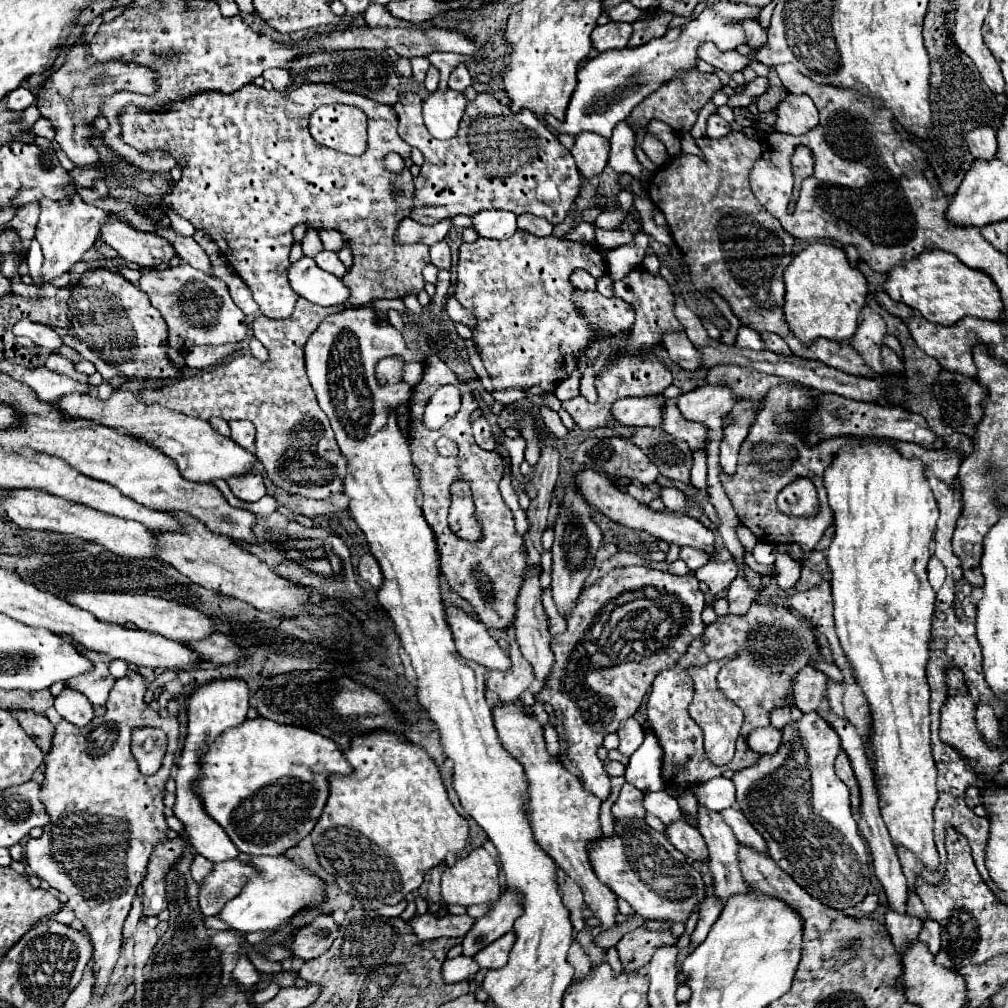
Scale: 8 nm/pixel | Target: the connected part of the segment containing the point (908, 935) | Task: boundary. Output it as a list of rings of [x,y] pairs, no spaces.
[[[886,909],[886,931],[892,937],[892,943],[896,945],[898,953],[902,949],[906,949],[906,945],[910,945],[910,941],[914,941],[918,937],[918,929],[922,927],[922,919],[920,917],[912,917],[908,913],[898,913],[894,909]]]

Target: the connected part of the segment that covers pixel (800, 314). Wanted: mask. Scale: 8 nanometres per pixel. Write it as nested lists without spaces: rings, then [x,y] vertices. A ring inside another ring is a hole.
[[[824,243],[808,245],[804,251],[794,255],[794,261],[784,273],[784,283],[784,319],[802,345],[808,347],[820,337],[842,343],[856,333],[860,311],[866,305],[868,283],[864,275],[848,263],[842,249]]]

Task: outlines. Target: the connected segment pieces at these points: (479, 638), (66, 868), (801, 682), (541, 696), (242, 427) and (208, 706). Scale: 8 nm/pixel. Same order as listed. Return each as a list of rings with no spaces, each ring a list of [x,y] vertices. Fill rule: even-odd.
[[[446,603],[446,621],[450,629],[454,629],[452,637],[456,643],[456,651],[470,661],[484,665],[486,669],[506,671],[510,667],[508,655],[496,645],[496,639],[488,633],[488,629],[474,619],[464,609]]]
[[[128,671],[112,687],[106,703],[108,711],[104,717],[94,717],[86,727],[76,727],[68,721],[60,721],[60,725],[56,725],[52,747],[44,757],[44,781],[40,791],[40,801],[44,803],[50,815],[50,823],[44,827],[42,837],[28,839],[26,843],[26,863],[32,869],[32,873],[38,879],[44,879],[50,887],[68,895],[66,905],[74,909],[76,917],[84,923],[84,929],[90,933],[94,945],[94,995],[102,995],[110,981],[112,969],[120,955],[124,919],[128,917],[138,885],[146,877],[146,863],[150,859],[150,853],[154,851],[154,843],[164,841],[164,831],[168,829],[162,797],[166,793],[166,779],[170,777],[174,767],[180,725],[176,717],[164,719],[152,707],[148,707],[144,703],[144,693],[146,679],[136,671]],[[136,727],[158,727],[168,735],[168,751],[164,755],[162,767],[150,777],[138,771],[136,759],[130,753],[130,735]]]
[[[812,665],[802,667],[794,677],[792,697],[794,705],[800,707],[802,713],[816,711],[818,705],[826,699],[826,675]]]
[[[618,567],[580,591],[576,605],[566,617],[566,631],[550,639],[554,667],[542,689],[534,693],[534,699],[552,705],[556,713],[562,765],[568,771],[576,773],[582,785],[590,789],[598,799],[604,801],[610,795],[610,779],[596,751],[600,749],[608,733],[618,731],[622,719],[632,717],[638,711],[658,671],[674,665],[674,661],[678,661],[678,657],[686,653],[688,645],[702,635],[704,623],[700,619],[700,613],[704,605],[706,603],[702,591],[698,589],[698,579],[690,573],[684,577],[676,577],[670,573],[656,573],[654,569],[646,567]],[[646,587],[660,587],[660,593],[676,599],[670,613],[670,625],[676,625],[674,629],[648,625],[650,615],[646,613],[638,615],[638,619],[646,621],[644,629],[638,631],[634,629],[632,613],[620,623],[622,627],[626,625],[626,629],[604,625],[600,617],[604,615],[604,609],[606,605],[610,605],[610,601],[614,601],[624,591],[640,591]],[[674,613],[678,613],[678,621],[674,619]]]
[[[228,421],[230,425],[230,439],[234,443],[238,443],[244,449],[252,449],[254,447],[254,425],[250,425],[250,421]]]
[[[220,677],[212,679],[200,687],[196,687],[188,695],[188,733],[186,743],[214,743],[218,735],[222,735],[224,729],[236,727],[246,721],[248,711],[248,685],[242,679],[236,677]]]

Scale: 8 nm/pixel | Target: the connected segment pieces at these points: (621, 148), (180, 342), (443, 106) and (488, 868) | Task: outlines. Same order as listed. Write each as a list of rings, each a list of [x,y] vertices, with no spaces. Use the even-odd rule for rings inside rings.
[[[620,121],[614,127],[614,135],[610,139],[612,149],[610,149],[610,161],[608,167],[612,167],[618,173],[628,173],[634,179],[648,181],[650,173],[644,169],[636,155],[634,155],[634,145],[636,145],[636,131],[630,127],[628,121]]]
[[[186,263],[166,271],[142,273],[138,287],[150,297],[168,325],[168,345],[174,349],[194,345],[226,345],[246,337],[244,313],[234,305],[228,285]]]
[[[452,89],[430,93],[422,103],[422,115],[428,131],[442,141],[448,141],[456,135],[464,109],[464,95]]]
[[[484,847],[472,849],[464,859],[458,859],[454,867],[446,867],[442,873],[442,901],[454,903],[454,905],[480,905],[480,903],[492,903],[500,895],[500,877],[498,877],[498,865],[490,857],[490,853]]]

